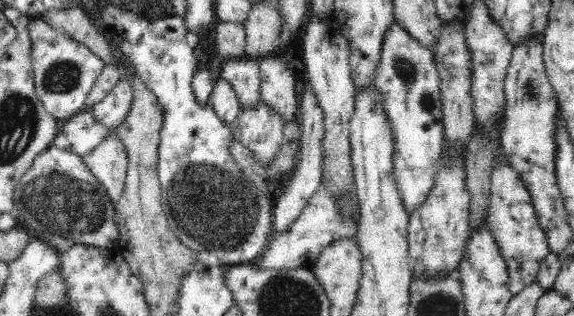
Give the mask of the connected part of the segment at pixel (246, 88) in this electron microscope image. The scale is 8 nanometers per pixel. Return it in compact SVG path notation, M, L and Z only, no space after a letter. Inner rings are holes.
M245 55L241 59L227 59L222 67L220 76L233 86L241 111L253 107L261 100L262 81L258 62L259 60L248 59Z

